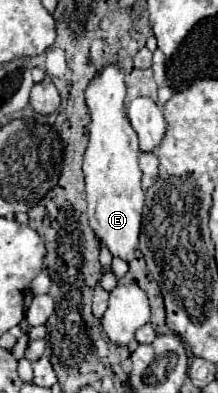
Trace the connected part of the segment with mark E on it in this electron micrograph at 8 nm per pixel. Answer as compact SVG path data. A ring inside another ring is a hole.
M106 66L86 88L86 104L90 108L92 124L90 144L84 154L84 176L90 228L114 258L130 262L138 246L144 190L140 188L142 172L138 168L138 136L126 118L124 96L124 74L116 66Z

